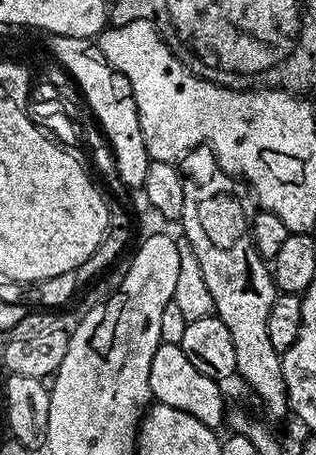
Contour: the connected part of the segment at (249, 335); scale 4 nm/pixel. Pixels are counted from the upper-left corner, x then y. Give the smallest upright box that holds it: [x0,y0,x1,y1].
[179,145,290,417]

